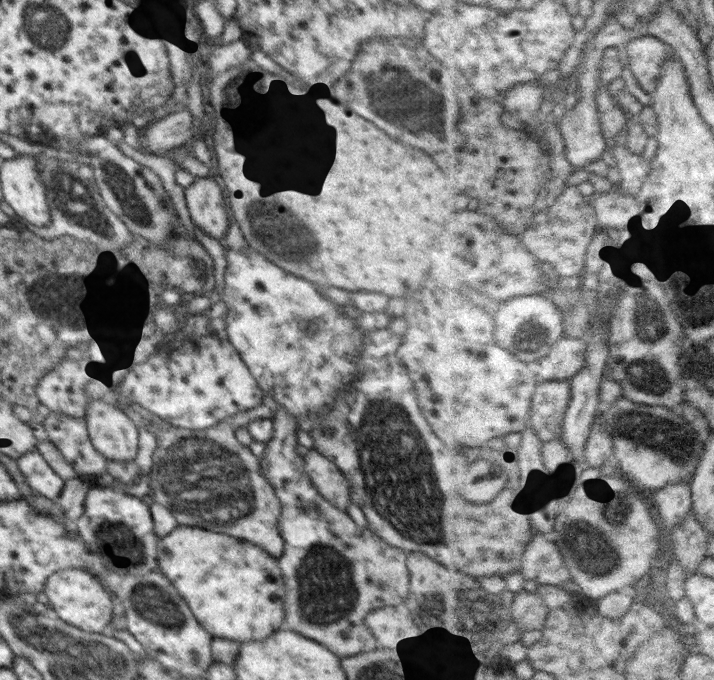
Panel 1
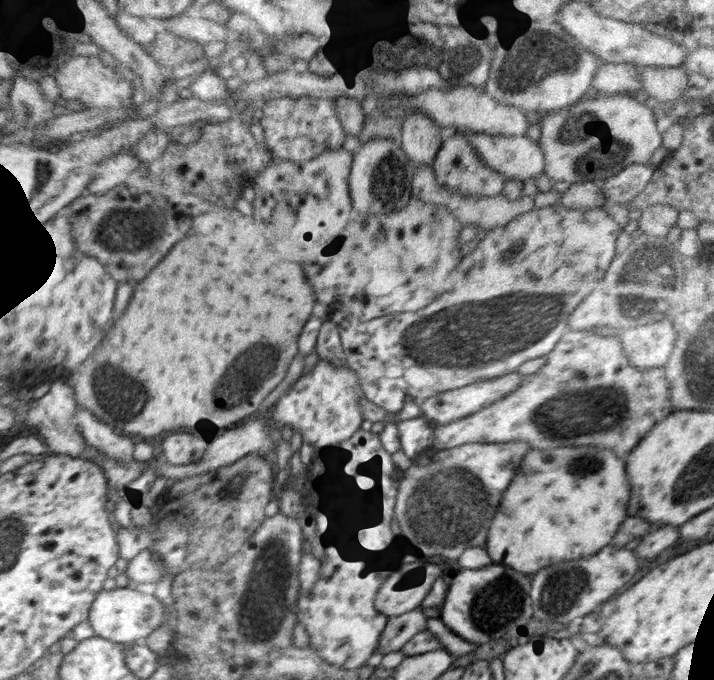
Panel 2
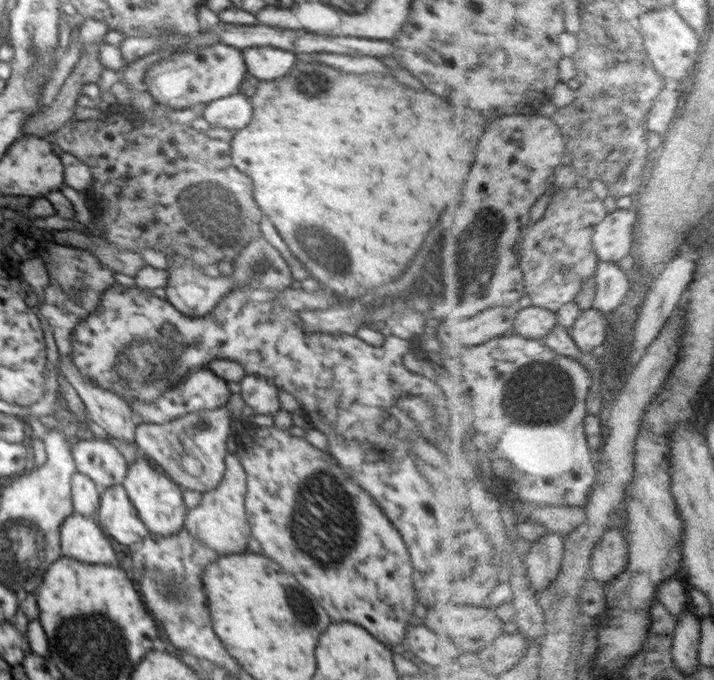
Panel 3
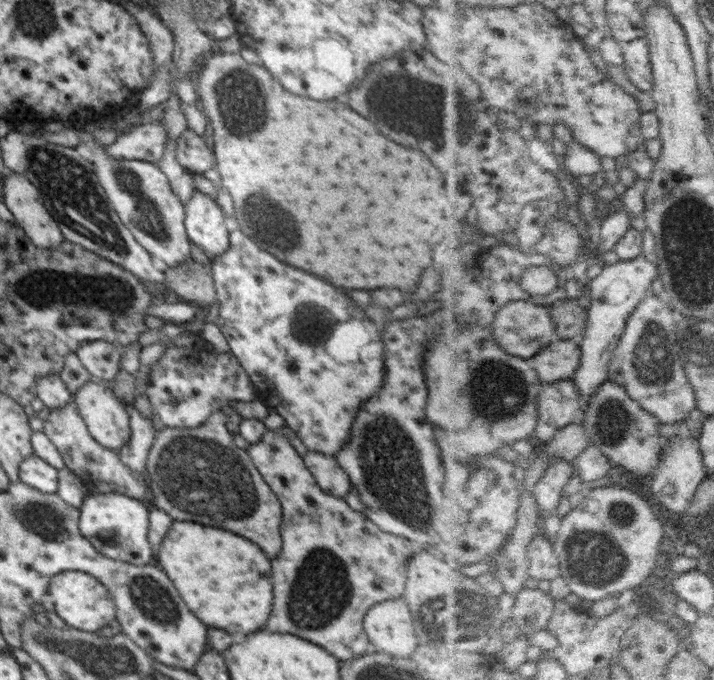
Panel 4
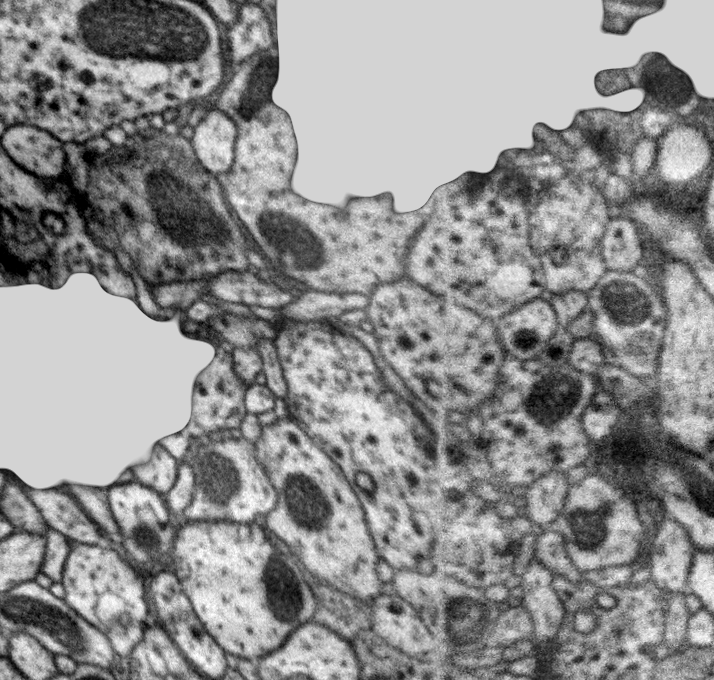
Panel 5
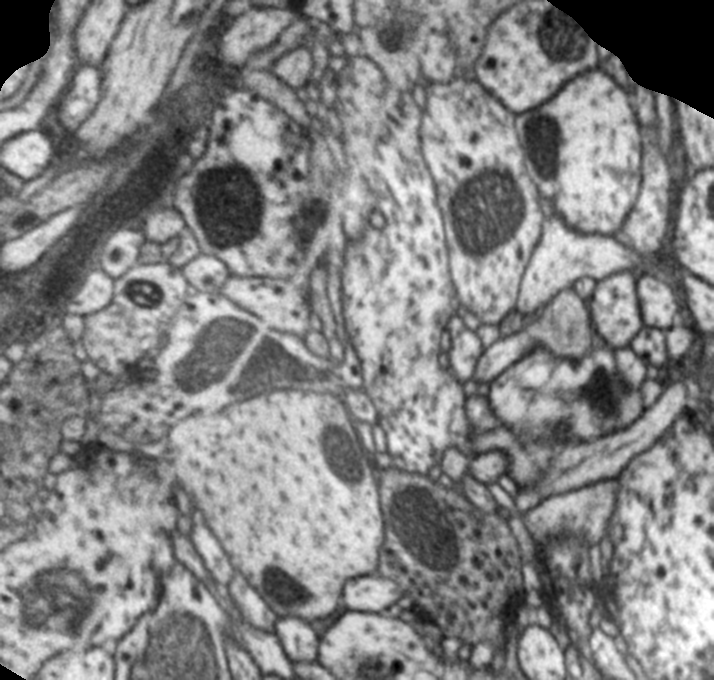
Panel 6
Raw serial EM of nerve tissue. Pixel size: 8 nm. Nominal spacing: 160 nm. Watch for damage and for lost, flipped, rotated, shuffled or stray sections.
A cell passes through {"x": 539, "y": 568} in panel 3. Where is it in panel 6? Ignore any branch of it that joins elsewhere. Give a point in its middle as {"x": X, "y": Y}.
{"x": 292, "y": 67}

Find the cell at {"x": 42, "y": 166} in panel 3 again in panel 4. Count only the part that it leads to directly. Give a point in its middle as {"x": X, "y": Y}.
{"x": 21, "y": 197}

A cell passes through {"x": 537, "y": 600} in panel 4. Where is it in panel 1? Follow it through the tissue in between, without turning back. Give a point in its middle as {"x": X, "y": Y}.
{"x": 531, "y": 612}

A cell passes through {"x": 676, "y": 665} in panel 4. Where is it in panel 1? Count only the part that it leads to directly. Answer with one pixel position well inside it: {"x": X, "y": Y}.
{"x": 706, "y": 678}

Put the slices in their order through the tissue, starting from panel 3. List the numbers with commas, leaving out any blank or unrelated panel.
3, 6, 5, 2, 1, 4

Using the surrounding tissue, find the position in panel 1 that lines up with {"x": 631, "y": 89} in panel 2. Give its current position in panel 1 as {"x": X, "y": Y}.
{"x": 664, "y": 541}

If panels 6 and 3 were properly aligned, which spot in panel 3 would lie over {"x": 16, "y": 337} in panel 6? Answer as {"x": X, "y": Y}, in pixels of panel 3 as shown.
{"x": 664, "y": 156}

